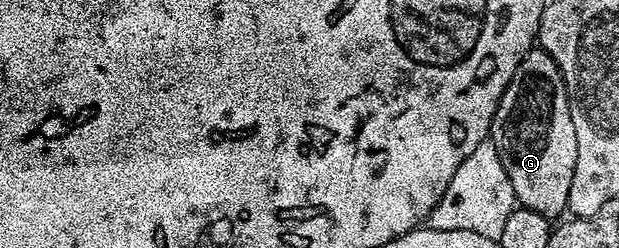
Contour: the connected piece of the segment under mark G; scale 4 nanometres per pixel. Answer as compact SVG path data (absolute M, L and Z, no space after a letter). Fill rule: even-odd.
M542 48L530 49L524 59L520 59L496 107L496 115L490 124L490 137L504 163L504 171L508 171L515 202L521 208L531 209L545 217L561 218L561 213L565 214L568 209L568 191L572 187L572 171L576 167L576 127L572 127L566 84L556 67L556 59Z

